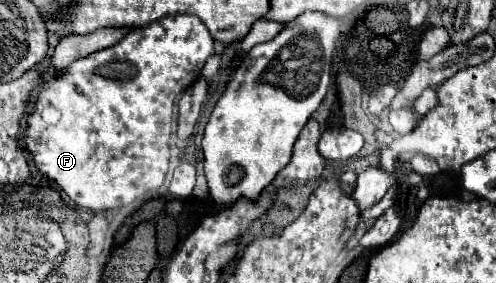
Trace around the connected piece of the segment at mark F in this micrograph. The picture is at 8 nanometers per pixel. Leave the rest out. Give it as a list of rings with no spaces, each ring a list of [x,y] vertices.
[[[166,16],[162,20],[156,20],[144,28],[136,28],[130,30],[118,44],[104,48],[100,52],[94,52],[86,58],[80,58],[76,62],[72,62],[64,74],[60,78],[54,78],[50,82],[46,82],[46,88],[40,92],[36,104],[34,104],[34,112],[28,118],[28,130],[24,136],[24,142],[28,146],[28,150],[34,156],[34,164],[38,166],[38,170],[42,174],[46,174],[50,180],[54,180],[68,196],[70,200],[80,206],[80,208],[88,208],[94,212],[104,212],[104,210],[112,210],[112,208],[120,208],[120,206],[128,206],[130,202],[134,202],[138,196],[156,190],[164,184],[166,172],[168,172],[168,140],[170,140],[170,132],[172,132],[172,106],[174,100],[192,84],[196,82],[196,78],[200,78],[200,72],[206,64],[206,60],[214,56],[214,38],[210,36],[206,24],[196,18],[196,16]]]

